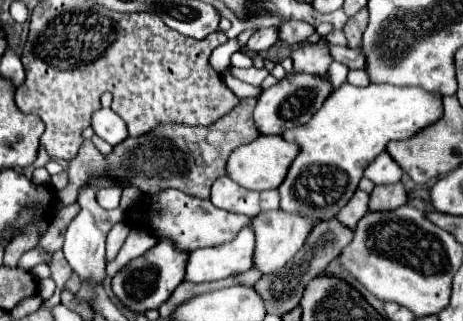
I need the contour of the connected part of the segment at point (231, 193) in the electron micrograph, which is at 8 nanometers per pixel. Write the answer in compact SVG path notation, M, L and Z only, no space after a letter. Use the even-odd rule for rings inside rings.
M220 177L212 185L212 197L210 201L224 211L230 213L242 213L248 217L254 217L260 213L260 193L244 189L236 185L230 177Z

